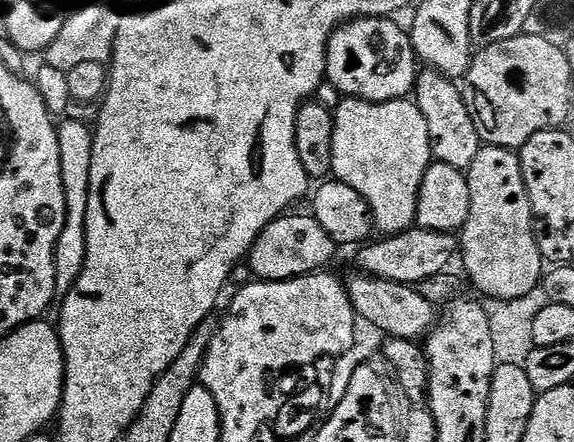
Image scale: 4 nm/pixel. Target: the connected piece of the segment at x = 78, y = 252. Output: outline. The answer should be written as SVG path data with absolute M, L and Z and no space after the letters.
M63 119L57 125L59 142L59 162L62 171L63 193L66 194L66 222L62 234L59 235L55 248L55 296L51 306L45 312L44 318L51 325L57 325L61 316L63 300L68 296L74 282L79 278L82 266L85 264L86 236L85 218L86 206L89 205L90 158L93 157L93 131L78 120Z

